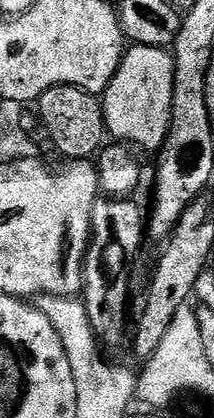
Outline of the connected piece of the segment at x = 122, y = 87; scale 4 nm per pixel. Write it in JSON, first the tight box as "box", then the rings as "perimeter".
{"box":[103,44,175,153],"perimeter":[[[142,44],[130,47],[115,78],[103,94],[105,126],[114,141],[156,153],[165,144],[171,122],[171,94],[175,86],[172,51]]]}

